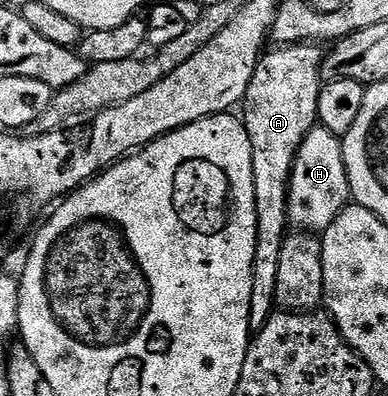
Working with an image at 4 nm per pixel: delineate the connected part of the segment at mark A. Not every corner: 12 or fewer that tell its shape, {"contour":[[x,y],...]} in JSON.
{"contour":[[321,47],[267,51],[252,74],[256,258],[250,331],[274,315],[294,159],[318,124]]}

